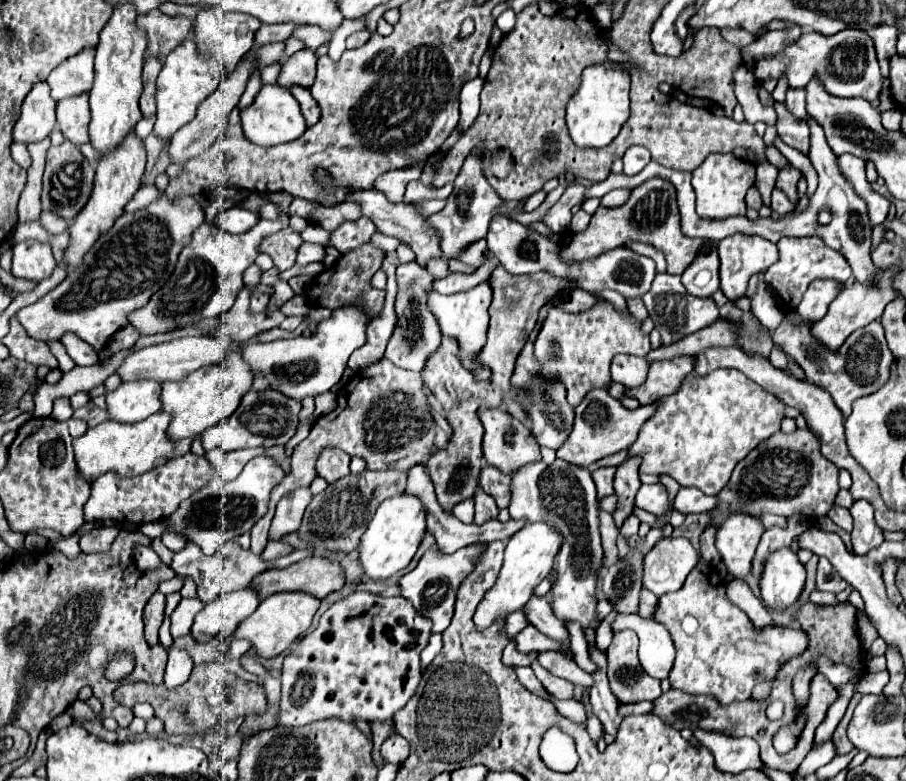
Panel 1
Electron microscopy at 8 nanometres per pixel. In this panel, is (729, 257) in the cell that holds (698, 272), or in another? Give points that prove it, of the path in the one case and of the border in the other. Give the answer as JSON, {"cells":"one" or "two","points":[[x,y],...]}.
{"cells":"two","points":[[715,247],[717,249],[717,255],[720,261],[720,289]]}

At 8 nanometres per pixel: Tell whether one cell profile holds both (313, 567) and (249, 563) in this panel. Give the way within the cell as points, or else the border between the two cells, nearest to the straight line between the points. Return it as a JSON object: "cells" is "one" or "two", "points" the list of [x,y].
{"cells":"two","points":[[251,585],[253,579],[266,570],[284,569],[314,554]]}

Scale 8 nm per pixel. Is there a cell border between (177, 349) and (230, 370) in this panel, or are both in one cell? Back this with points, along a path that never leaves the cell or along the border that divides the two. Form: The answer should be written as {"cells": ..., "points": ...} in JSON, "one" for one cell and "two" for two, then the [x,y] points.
{"cells":"two","points":[[161,383],[180,381],[205,365],[223,363],[224,356],[226,355],[227,339]]}

